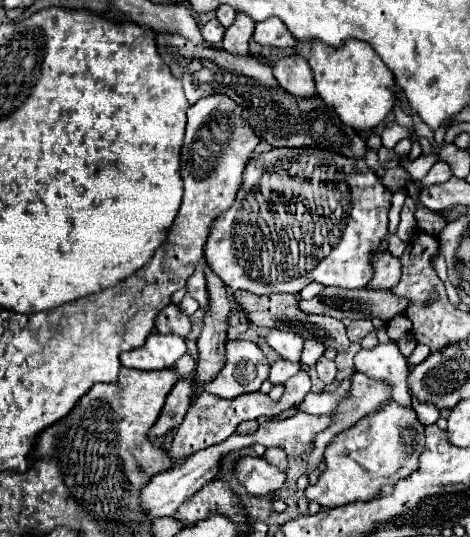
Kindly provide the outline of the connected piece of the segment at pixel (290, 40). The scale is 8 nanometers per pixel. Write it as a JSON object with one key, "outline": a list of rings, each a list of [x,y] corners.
{"outline":[[[268,18],[264,22],[258,22],[256,28],[254,28],[254,40],[258,44],[280,46],[280,48],[288,48],[288,46],[296,46],[298,44],[294,40],[294,36],[290,36],[290,32],[284,26],[284,22],[278,20],[278,18]]]}

